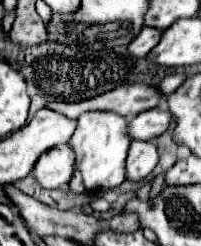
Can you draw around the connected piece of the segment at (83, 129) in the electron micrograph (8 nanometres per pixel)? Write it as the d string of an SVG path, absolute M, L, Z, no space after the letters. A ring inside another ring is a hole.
M88 111L78 117L78 127L70 139L76 153L76 173L70 181L74 193L92 193L116 189L126 179L126 155L132 137L128 135L126 117L114 115L112 111Z

